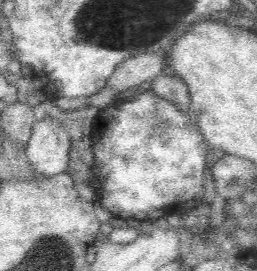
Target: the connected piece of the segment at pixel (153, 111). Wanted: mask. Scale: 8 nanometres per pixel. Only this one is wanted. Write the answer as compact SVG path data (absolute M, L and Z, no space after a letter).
M154 91L136 93L134 97L118 97L104 111L98 111L96 125L90 133L94 165L88 187L96 191L96 199L102 203L112 217L134 219L134 221L152 221L152 219L170 219L174 221L190 209L200 209L208 205L204 201L204 167L210 145L204 141L198 125L172 101L154 95Z

